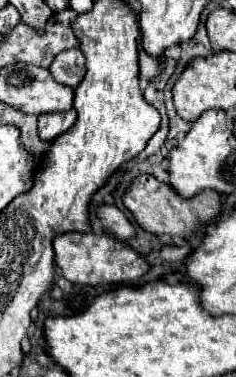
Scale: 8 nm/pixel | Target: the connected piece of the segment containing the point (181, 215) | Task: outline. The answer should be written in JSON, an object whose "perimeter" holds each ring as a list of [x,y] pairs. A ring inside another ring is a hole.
{"perimeter":[[[150,174],[136,176],[132,180],[132,184],[128,186],[128,190],[124,192],[122,202],[132,212],[138,226],[144,228],[150,234],[156,234],[156,236],[188,238],[194,232],[202,230],[208,220],[218,218],[218,214],[220,214],[220,196],[218,196],[218,192],[202,190],[192,198],[180,198],[180,196],[176,196],[176,192],[168,184],[158,182]]]}

